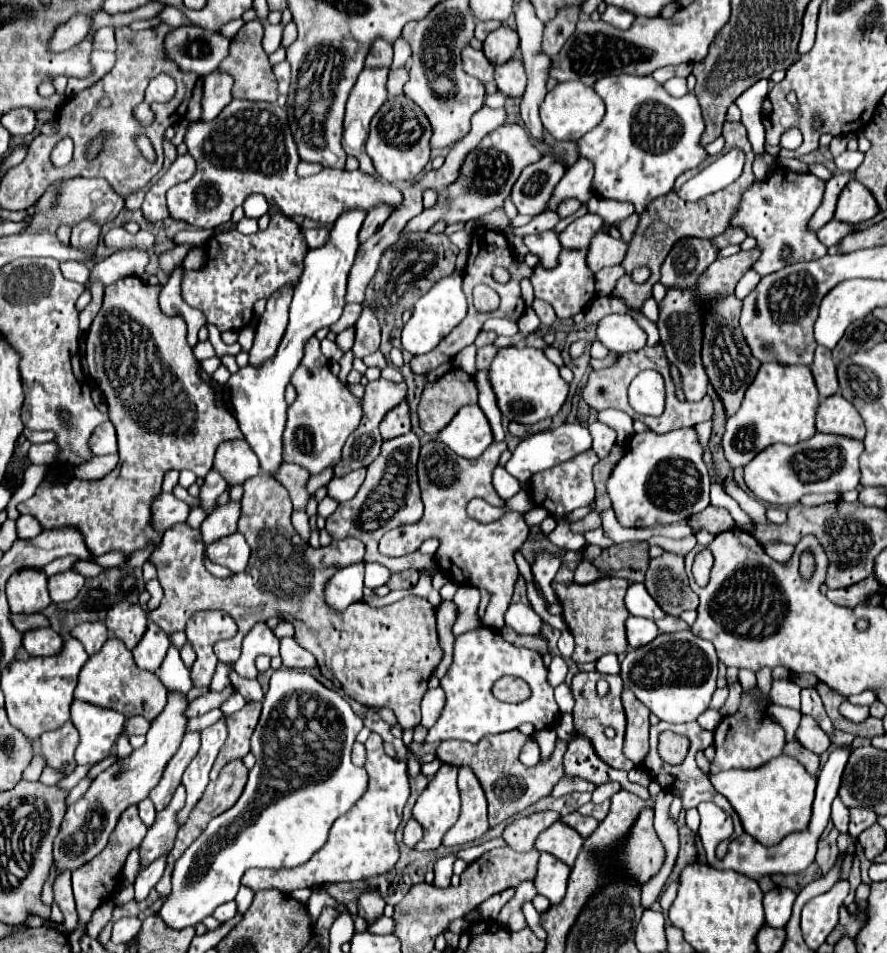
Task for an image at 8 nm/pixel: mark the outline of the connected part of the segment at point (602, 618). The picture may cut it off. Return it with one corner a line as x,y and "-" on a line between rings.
605,577
595,583
551,583
555,595
563,607
563,619
575,637
575,651
571,659
575,663
591,663
607,653
625,653
627,637
625,637
625,621
629,611
625,609
623,597
629,583
621,577

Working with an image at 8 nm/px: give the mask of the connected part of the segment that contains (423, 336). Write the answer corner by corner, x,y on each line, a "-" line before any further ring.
459,271
439,279
431,291
427,291
413,309
411,319
405,323
403,333
401,333
401,343
403,349
409,351
411,355
423,355
429,353
433,347
437,347
437,343
449,335
453,331
453,327
457,327
465,315
467,315
467,301
465,301
465,293
461,289
461,281
463,275

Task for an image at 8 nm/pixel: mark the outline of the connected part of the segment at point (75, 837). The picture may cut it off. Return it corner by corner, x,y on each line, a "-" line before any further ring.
169,693
169,701
163,713
155,721
151,721
147,743
141,749
135,749
131,757
119,759
113,767
99,773
93,779
89,791
67,809
59,835
55,837
55,845
53,845
53,865
57,869
57,875
63,871
75,871
87,861
91,861
95,855
99,855
105,849
111,831
117,825
119,815
127,807
137,805
143,799
147,799
151,789
159,783
165,765
169,763
169,759
177,753
181,745
185,725
187,725
187,719
183,715
185,709
187,709
185,695

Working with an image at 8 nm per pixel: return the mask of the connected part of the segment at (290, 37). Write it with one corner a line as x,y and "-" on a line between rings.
291,20
283,30
281,46
288,48
297,38
297,28
293,20

